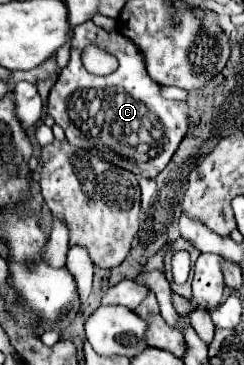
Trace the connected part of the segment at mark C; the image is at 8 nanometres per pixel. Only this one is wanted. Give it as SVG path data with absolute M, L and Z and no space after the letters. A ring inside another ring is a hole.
M93 21L73 29L71 61L51 87L47 115L63 127L71 145L149 179L155 179L167 167L189 129L189 105L161 97L161 85L149 77L143 53L121 33L107 33ZM85 45L97 45L115 55L119 59L119 69L105 77L87 73L81 63Z

